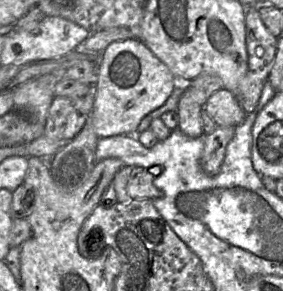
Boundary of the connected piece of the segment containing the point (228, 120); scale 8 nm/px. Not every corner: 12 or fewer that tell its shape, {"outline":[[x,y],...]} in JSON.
{"outline":[[215,92],[203,106],[220,127],[246,118],[234,94]]}

